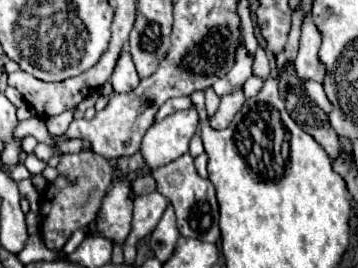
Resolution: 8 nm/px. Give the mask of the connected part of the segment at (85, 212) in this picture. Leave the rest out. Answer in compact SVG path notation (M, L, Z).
M82 150L78 154L64 154L56 170L58 178L50 182L48 188L50 194L42 194L40 198L42 238L50 250L62 250L62 246L76 230L86 228L90 222L96 220L102 198L106 196L106 190L110 188L114 174L108 160L104 156L96 156L92 150Z

